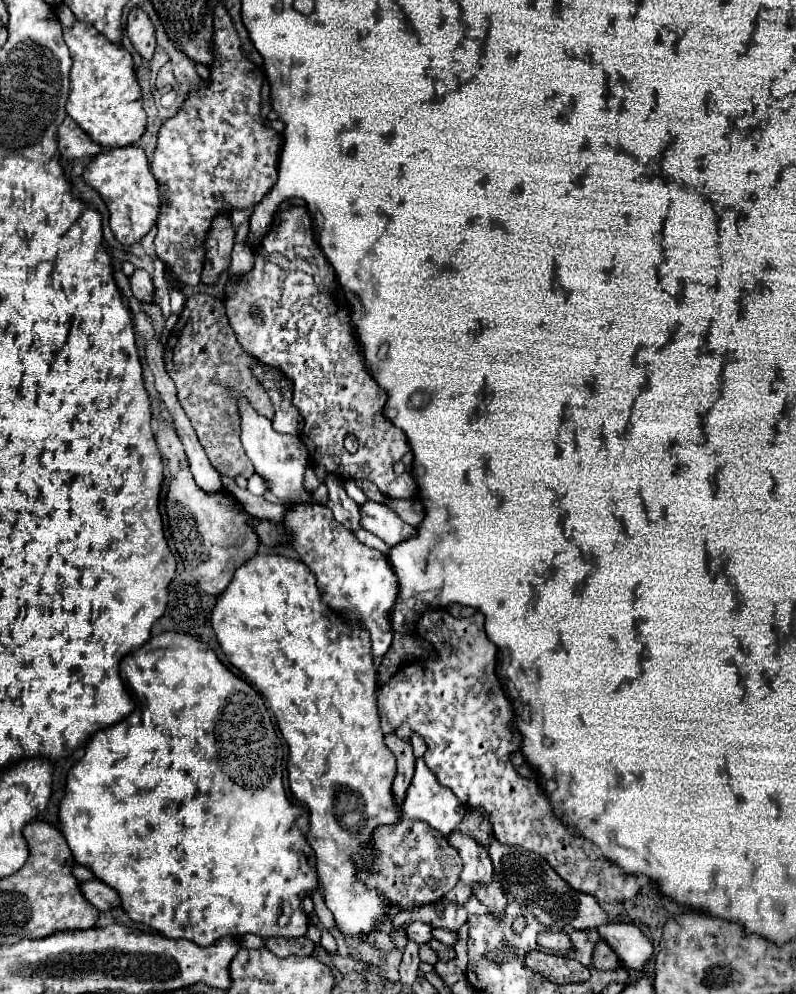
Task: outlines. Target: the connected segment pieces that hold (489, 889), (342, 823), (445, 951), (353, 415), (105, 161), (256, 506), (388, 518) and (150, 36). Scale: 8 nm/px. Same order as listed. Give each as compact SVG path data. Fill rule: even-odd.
M491 881L491 883L487 883L485 887L475 887L473 893L475 893L475 897L477 897L481 903L485 903L485 905L489 907L489 911L491 911L493 915L499 915L499 917L503 915L503 909L505 909L505 905L507 905L507 899L505 899L503 885L501 885L499 881Z
M253 557L251 561L247 561L233 577L233 581L229 583L229 587L225 589L225 593L221 593L217 597L217 605L213 609L211 615L211 625L213 631L219 639L219 645L225 653L225 657L229 659L231 665L235 665L245 678L257 687L261 695L265 698L270 711L277 717L277 725L279 731L283 735L283 739L289 745L289 759L287 759L287 773L289 773L289 787L293 797L303 803L309 811L309 831L307 831L307 843L311 843L313 851L315 851L315 859L317 859L317 881L319 887L323 891L323 899L327 909L333 913L335 919L335 927L345 935L345 937L367 937L377 923L385 923L389 909L393 907L389 903L389 899L385 899L377 889L369 889L365 883L361 883L355 873L359 869L359 865L355 865L353 855L367 855L371 853L371 843L373 843L373 831L381 825L387 823L397 823L401 819L401 805L395 803L393 799L393 779L395 779L395 759L393 753L385 747L383 743L383 731L381 731L381 721L379 721L379 711L377 711L377 697L375 697L375 689L377 689L377 671L373 667L373 655L371 655L371 641L369 641L369 631L361 625L361 623L347 623L339 613L335 613L331 607L327 607L321 601L321 591L317 589L315 583L315 575L309 571L309 567L301 561L295 559L287 559L287 557ZM347 801L357 801L359 807L357 811L351 811L347 805L339 805L339 803L347 803Z
M431 939L431 941L429 941L429 945L431 945L431 949L437 953L439 961L451 961L451 959L455 957L455 951L453 951L453 947L447 947L447 945L439 943L437 939Z
M291 207L291 209L285 209L285 211L277 211L275 213L275 219L273 219L273 227L269 229L269 233L261 239L261 245L255 249L255 265L253 265L253 269L249 271L249 273L245 273L245 275L231 275L229 277L229 285L225 287L225 307L227 307L227 317L229 317L229 323L231 323L231 327L233 327L233 331L235 331L235 335L237 335L237 339L239 339L239 343L245 347L245 351L249 351L259 363L263 363L263 365L269 365L269 367L277 367L277 369L281 369L291 381L293 381L293 405L299 409L299 413L301 413L301 417L303 417L303 431L301 431L301 441L303 441L303 445L307 447L307 451L309 451L309 461L311 461L311 467L313 467L313 471L315 471L315 475L317 475L317 479L323 483L329 475L335 475L335 477L339 477L339 479L343 479L343 481L347 481L347 479L369 479L371 483L375 483L377 487L379 487L379 491L385 495L385 497L389 497L389 499L413 499L413 497L417 497L419 495L419 489L417 489L417 481L411 477L411 475L395 475L393 473L393 463L395 461L399 461L411 447L409 447L409 443L407 443L407 437L405 437L405 433L401 431L401 429L397 429L385 415L383 415L383 407L385 407L385 401L387 401L387 393L377 385L377 381L369 375L369 371L365 369L365 359L363 359L363 349L361 349L361 343L355 339L355 335L353 335L353 331L355 331L355 327L353 327L353 323L351 323L351 317L349 317L349 303L345 301L345 295L343 295L343 289L341 289L341 285L337 283L337 279L335 279L335 271L333 271L333 267L329 265L329 261L325 259L325 253L321 251L321 247L319 247L319 243L317 243L317 239L315 239L315 231L313 231L313 223L311 223L311 217L309 217L309 213L307 213L307 209L305 207ZM251 307L257 307L259 309L259 313L261 313L261 323L259 321L255 321L251 315L249 315L249 309ZM347 435L355 435L357 437L357 443L359 443L359 451L355 453L355 455L351 455L351 453L347 453L345 451L345 447L343 447L343 439L347 437Z
M127 145L127 147L103 151L87 167L83 179L103 195L111 213L109 223L119 243L133 245L141 241L141 237L145 237L151 231L151 227L157 223L163 199L161 199L159 183L149 171L149 161L141 147Z
M223 477L223 487L235 495L235 498L242 503L243 507L245 507L245 511L247 511L249 515L253 515L253 517L263 517L263 519L269 519L269 521L271 521L271 517L277 517L277 519L283 521L285 507L283 507L281 503L271 503L271 501L267 501L265 497L255 497L255 495L251 495L249 491L239 489L239 487L235 485L235 481L233 481L233 479L227 479L227 477Z
M367 501L365 505L361 505L361 525L391 547L405 539L411 539L417 533L417 529L401 521L395 511L375 501Z
M133 7L129 11L129 21L127 21L127 35L135 47L135 51L143 57L143 59L151 59L157 47L157 39L155 39L155 27L149 19L149 15L139 9Z

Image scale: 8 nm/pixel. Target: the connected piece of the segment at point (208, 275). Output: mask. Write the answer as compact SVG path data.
M219 215L213 219L213 227L205 241L205 267L201 273L203 285L215 285L219 275L229 267L231 263L231 249L233 249L233 227L231 219L225 215Z

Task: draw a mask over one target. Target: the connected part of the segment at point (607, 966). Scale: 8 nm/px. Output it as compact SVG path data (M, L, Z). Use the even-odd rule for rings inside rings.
M599 941L597 949L595 949L595 967L603 969L603 971L613 971L613 969L621 967L617 955L613 955L613 949L605 941Z

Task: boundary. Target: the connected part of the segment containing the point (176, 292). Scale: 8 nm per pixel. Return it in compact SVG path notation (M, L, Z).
M171 285L171 287L169 287L169 293L171 293L171 309L173 309L173 313L181 313L181 311L183 311L183 305L185 305L183 289Z

